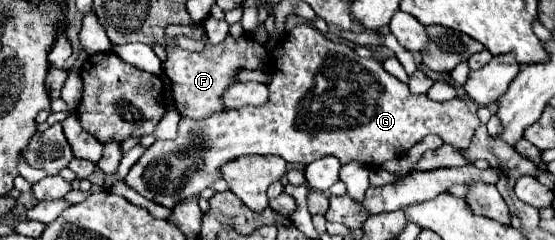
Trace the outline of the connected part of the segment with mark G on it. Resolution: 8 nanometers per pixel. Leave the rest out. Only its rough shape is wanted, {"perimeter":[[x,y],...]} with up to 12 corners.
{"perimeter":[[306,23],[270,103],[182,119],[124,183],[172,209],[242,155],[366,167],[430,133],[478,103],[410,93]]}

